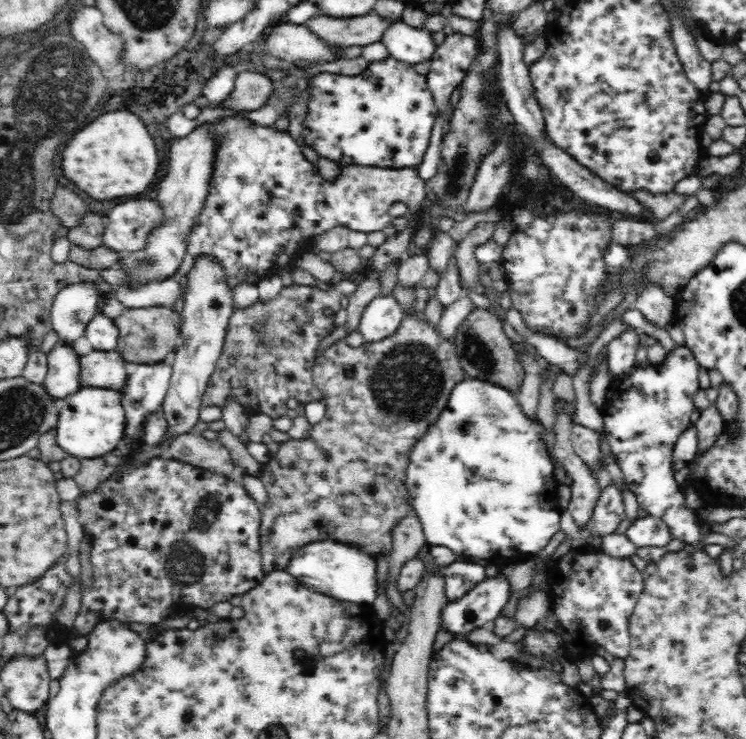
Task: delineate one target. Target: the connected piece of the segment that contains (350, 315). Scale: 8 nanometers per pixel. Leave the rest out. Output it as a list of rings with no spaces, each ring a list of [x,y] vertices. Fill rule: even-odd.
[[[377,278],[362,280],[356,290],[348,297],[346,336],[358,330],[363,310],[373,298],[380,295],[380,282]]]

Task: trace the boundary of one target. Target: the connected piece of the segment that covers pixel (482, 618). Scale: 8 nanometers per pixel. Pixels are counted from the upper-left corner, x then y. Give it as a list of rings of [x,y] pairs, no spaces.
[[[503,575],[487,577],[458,602],[449,602],[442,612],[442,628],[452,634],[468,634],[474,628],[491,625],[499,618],[512,594]]]

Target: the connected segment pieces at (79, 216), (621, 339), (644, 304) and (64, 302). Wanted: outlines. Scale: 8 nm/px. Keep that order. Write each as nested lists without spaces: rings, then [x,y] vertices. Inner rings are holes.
[[[59,186],[54,191],[51,206],[53,214],[61,219],[61,226],[65,226],[68,230],[78,226],[81,220],[88,216],[86,212],[90,213],[84,200],[64,186]]]
[[[627,327],[620,336],[616,336],[604,349],[607,353],[607,363],[612,378],[620,377],[622,374],[629,372],[634,360],[636,360],[642,333],[638,328]]]
[[[646,285],[636,298],[636,309],[656,327],[666,327],[674,319],[675,299],[656,285]]]
[[[82,281],[60,289],[50,311],[59,342],[72,344],[85,335],[87,324],[97,315],[96,302],[104,294],[94,282]]]

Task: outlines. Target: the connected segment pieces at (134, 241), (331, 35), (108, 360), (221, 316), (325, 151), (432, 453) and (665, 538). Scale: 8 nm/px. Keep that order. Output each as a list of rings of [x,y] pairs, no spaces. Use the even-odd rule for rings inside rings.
[[[157,199],[132,200],[124,202],[108,214],[108,226],[105,226],[104,240],[108,248],[117,253],[142,251],[147,238],[162,220]]]
[[[372,9],[358,18],[326,18],[326,15],[318,15],[307,20],[306,25],[330,46],[346,49],[360,48],[380,41],[395,21]]]
[[[92,351],[80,356],[81,386],[100,387],[122,392],[128,384],[130,364],[119,351]]]
[[[208,255],[198,257],[187,272],[187,278],[187,289],[183,296],[184,307],[181,311],[182,343],[174,352],[171,382],[161,406],[166,419],[166,432],[162,440],[153,447],[160,446],[165,441],[171,443],[180,435],[190,433],[198,424],[202,397],[214,372],[216,361],[222,354],[229,318],[235,309],[232,291],[224,281],[222,265],[216,259]]]
[[[389,57],[369,63],[358,75],[322,72],[308,79],[306,90],[310,95],[300,142],[314,149],[319,160],[333,162],[340,170],[352,164],[402,170],[403,167],[418,168],[423,162],[439,111],[428,88],[427,75],[417,73],[413,65]]]
[[[466,378],[456,384],[446,408],[413,446],[406,470],[412,514],[422,523],[427,545],[444,546],[465,559],[537,555],[560,530],[552,459],[542,423],[524,414],[510,391],[481,379]]]
[[[650,515],[636,520],[625,533],[637,548],[641,546],[664,548],[673,539],[670,527],[664,519]]]

